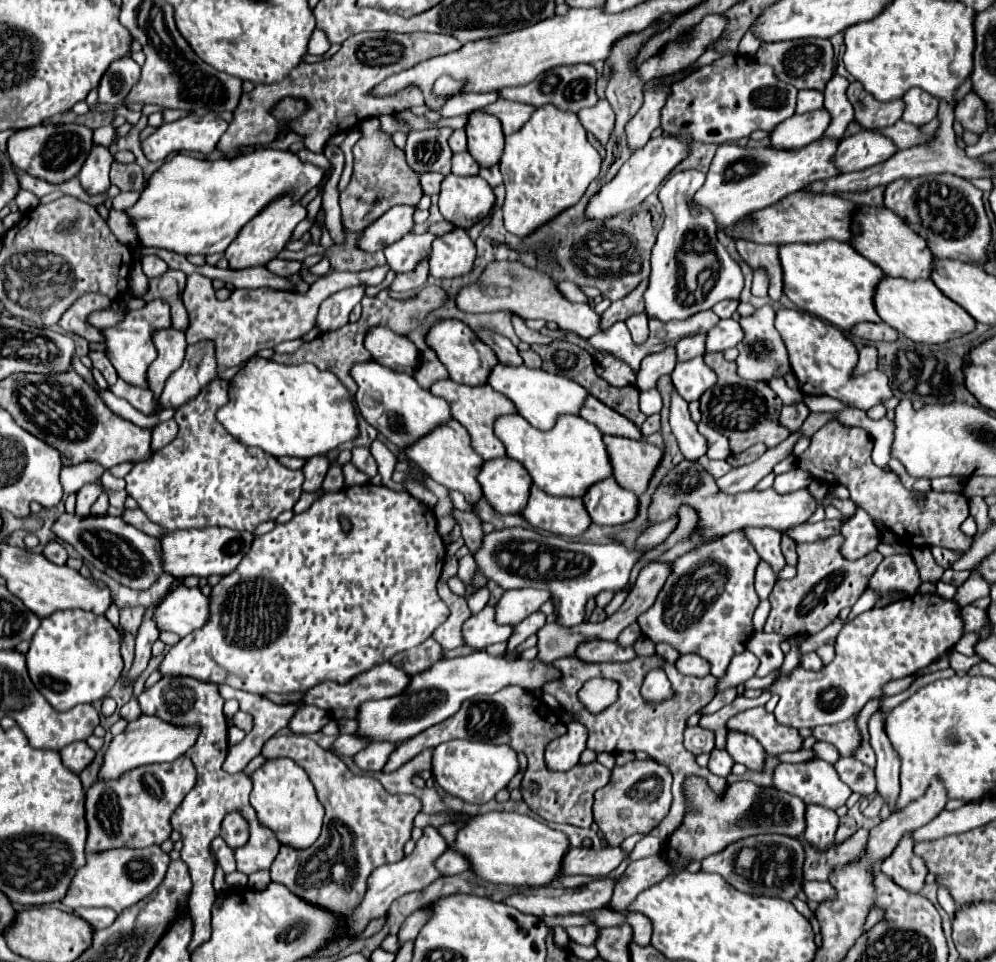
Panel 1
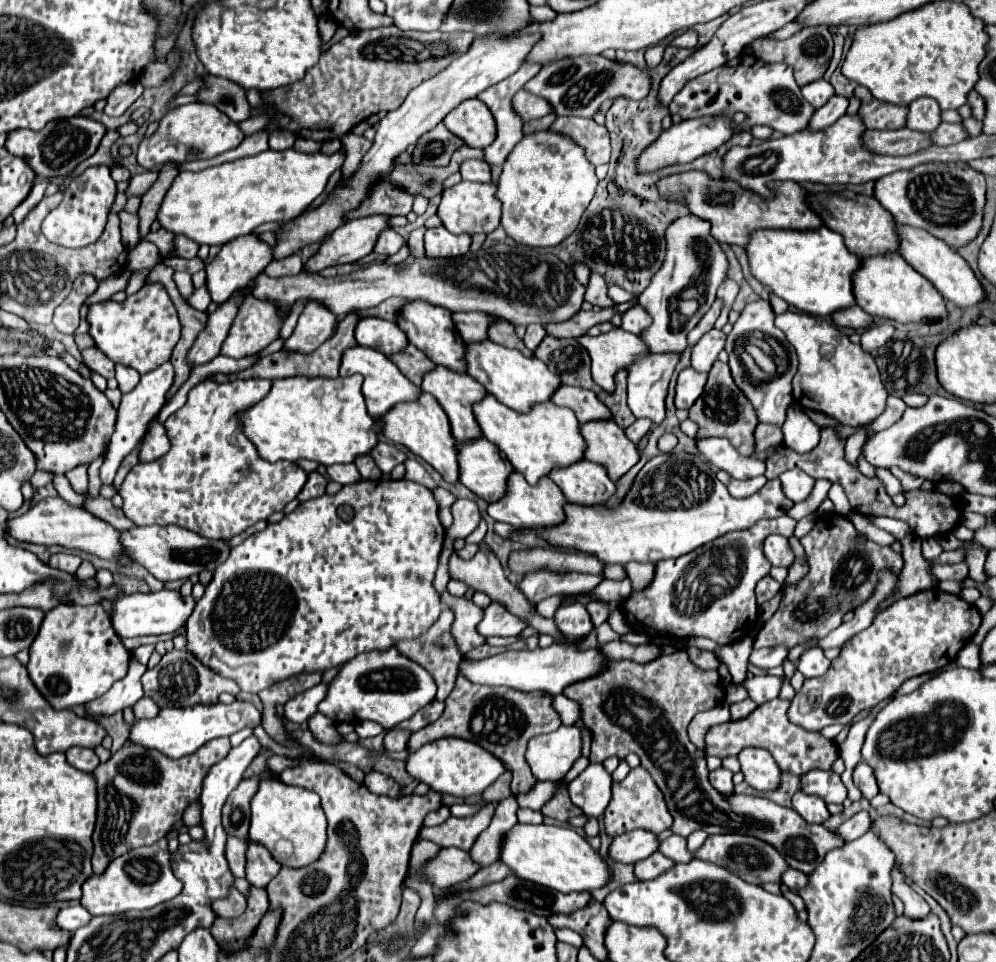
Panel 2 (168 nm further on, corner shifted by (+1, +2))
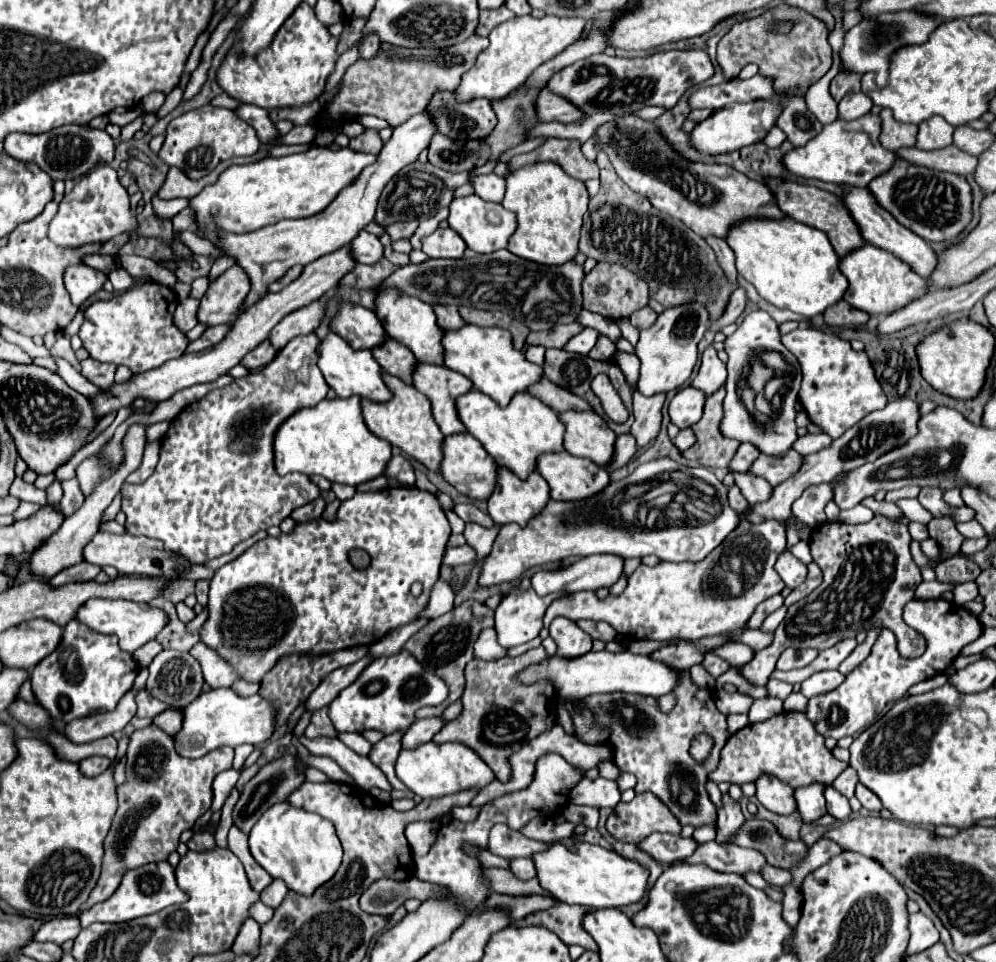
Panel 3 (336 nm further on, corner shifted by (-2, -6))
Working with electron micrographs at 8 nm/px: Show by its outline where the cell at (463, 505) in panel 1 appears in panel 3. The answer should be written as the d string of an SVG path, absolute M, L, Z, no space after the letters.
M500 466L494 492L488 498L488 514L500 526L510 522L526 526L530 518L542 512L548 498L550 488L538 472L532 472L528 480L520 480L514 472Z

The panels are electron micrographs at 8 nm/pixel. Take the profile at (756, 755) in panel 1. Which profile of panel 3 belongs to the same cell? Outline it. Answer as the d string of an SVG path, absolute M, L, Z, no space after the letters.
M760 776L756 782L756 798L758 802L768 808L774 814L788 816L796 812L796 800L794 800L794 790L788 788L788 784L780 782L774 776Z

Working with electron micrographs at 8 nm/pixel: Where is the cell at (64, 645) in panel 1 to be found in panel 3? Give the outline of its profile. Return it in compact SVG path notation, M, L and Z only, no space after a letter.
M72 620L64 626L60 646L32 670L30 680L36 700L50 712L50 716L54 720L72 722L76 718L114 710L124 692L132 688L136 674L138 664L132 654L120 650L116 636L90 632L90 628Z

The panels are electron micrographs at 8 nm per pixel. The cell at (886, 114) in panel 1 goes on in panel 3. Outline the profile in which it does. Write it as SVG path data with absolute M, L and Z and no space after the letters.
M882 110L880 112L882 118L882 134L880 134L880 142L886 150L896 152L900 148L910 148L916 144L916 134L918 134L918 126L914 124L904 124L898 122L892 116L892 110Z

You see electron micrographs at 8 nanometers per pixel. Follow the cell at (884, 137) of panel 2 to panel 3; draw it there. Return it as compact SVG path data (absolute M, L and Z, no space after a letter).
M956 146L940 148L934 152L922 152L918 148L902 148L896 152L896 156L902 156L904 160L918 166L926 166L932 170L942 170L958 176L970 176L978 164L978 156L962 152Z

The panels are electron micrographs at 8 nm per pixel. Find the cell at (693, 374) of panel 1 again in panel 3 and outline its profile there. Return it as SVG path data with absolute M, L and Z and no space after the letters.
M688 386L684 390L680 390L670 406L668 406L668 414L670 414L670 422L676 424L680 430L682 428L690 428L692 424L696 424L702 418L702 408L704 408L704 392L698 392L696 388Z

